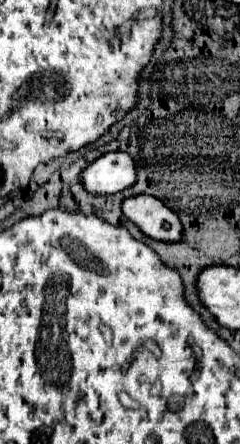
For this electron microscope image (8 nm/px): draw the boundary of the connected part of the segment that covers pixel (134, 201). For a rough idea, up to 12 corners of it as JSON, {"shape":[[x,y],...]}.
{"shape":[[155,196],[123,202],[123,212],[153,240],[183,240],[179,216]]}

